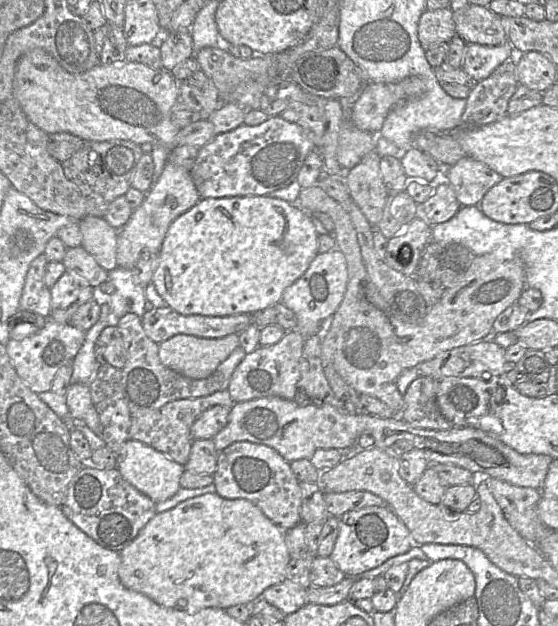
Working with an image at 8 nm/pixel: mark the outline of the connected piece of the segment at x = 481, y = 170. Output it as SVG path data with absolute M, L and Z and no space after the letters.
M464 157L450 167L443 167L443 179L454 190L462 206L479 205L486 192L503 178L483 162L470 157Z

